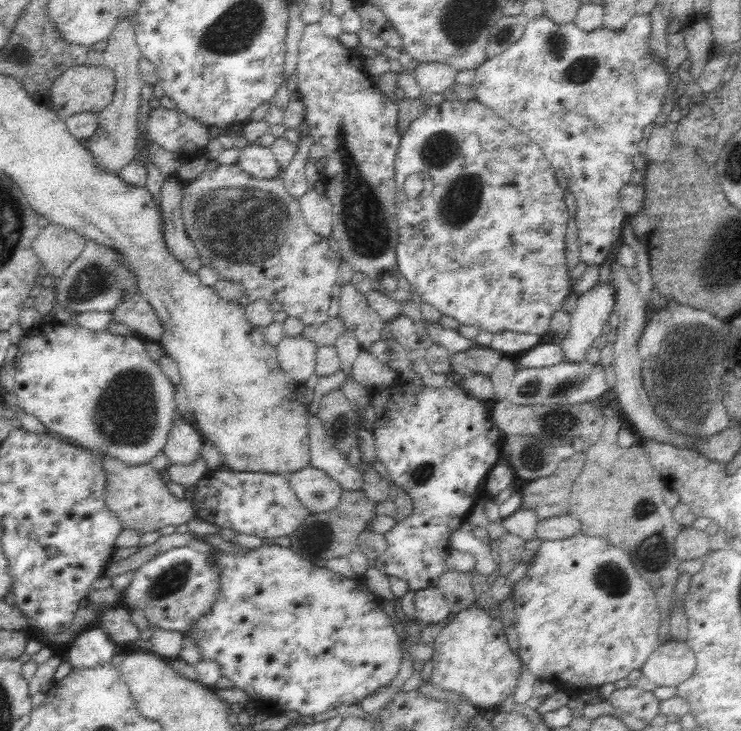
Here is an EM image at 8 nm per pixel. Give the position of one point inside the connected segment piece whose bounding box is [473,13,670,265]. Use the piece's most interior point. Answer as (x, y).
(585, 97)

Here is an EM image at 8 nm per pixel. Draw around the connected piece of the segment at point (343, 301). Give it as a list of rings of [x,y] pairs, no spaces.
[[[348,282],[341,287],[338,299],[338,316],[344,321],[348,332],[356,337],[362,350],[378,342],[384,321],[369,307],[365,295]]]

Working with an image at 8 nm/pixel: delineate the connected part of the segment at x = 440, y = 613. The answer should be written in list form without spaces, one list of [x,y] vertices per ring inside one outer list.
[[[437,587],[415,591],[415,618],[421,625],[442,622],[451,614],[446,598]]]

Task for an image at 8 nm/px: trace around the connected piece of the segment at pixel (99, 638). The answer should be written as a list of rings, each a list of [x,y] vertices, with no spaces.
[[[92,626],[74,638],[68,661],[72,669],[107,665],[116,654],[116,644],[98,626]]]

